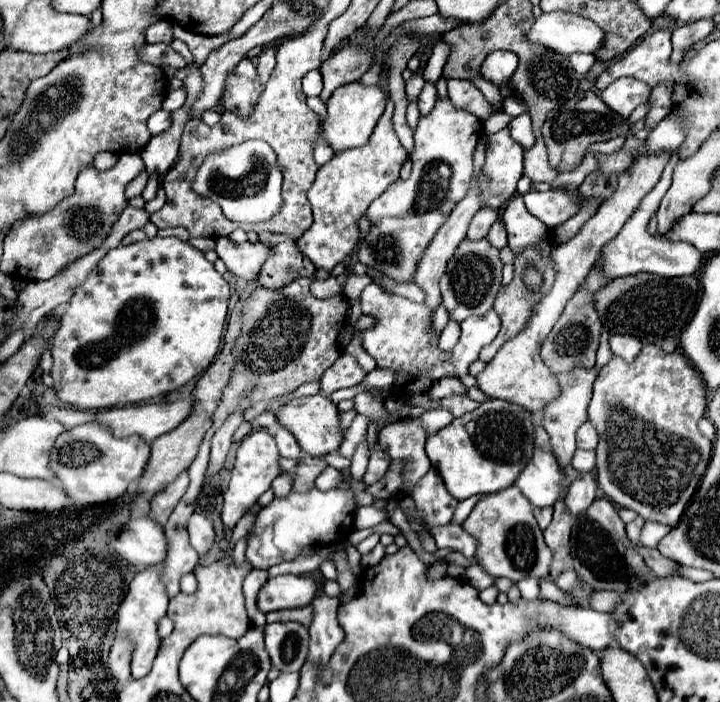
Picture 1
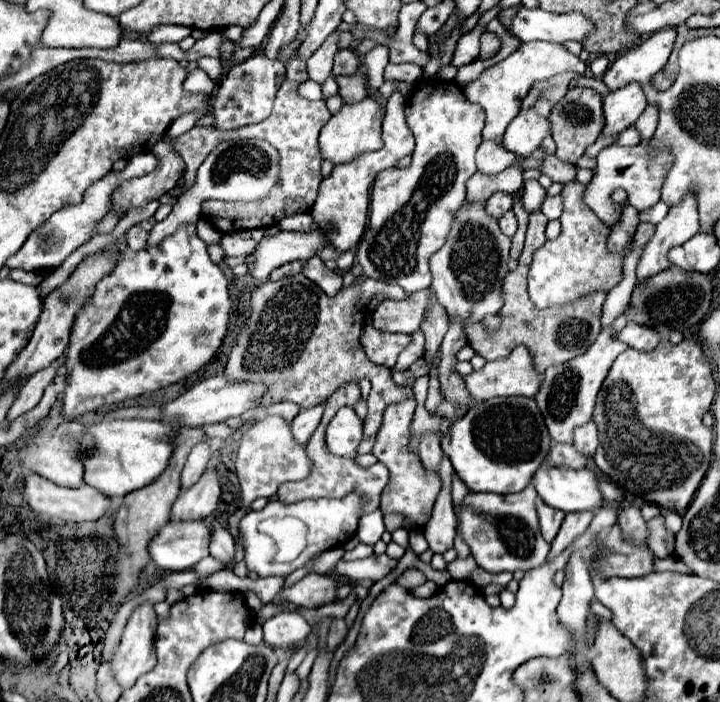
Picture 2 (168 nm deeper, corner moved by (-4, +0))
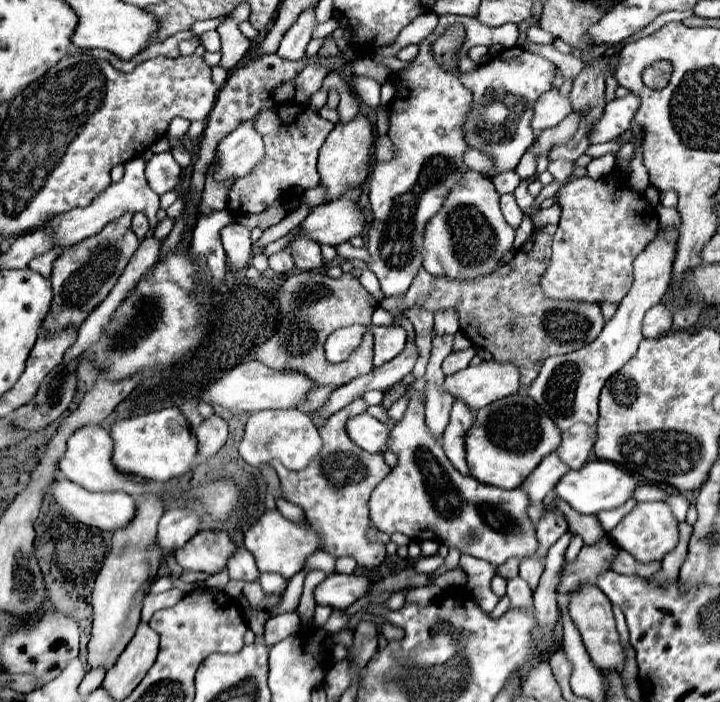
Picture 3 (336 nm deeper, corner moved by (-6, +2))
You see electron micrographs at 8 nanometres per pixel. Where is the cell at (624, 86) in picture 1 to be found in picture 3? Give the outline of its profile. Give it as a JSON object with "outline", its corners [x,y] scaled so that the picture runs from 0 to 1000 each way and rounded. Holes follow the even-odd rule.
{"outline":[[[871,135],[865,141],[854,141],[840,150],[835,170],[824,175],[824,184],[818,187],[818,201],[821,204],[843,204],[865,192],[876,175],[879,164],[888,155],[888,138],[885,135]]]}

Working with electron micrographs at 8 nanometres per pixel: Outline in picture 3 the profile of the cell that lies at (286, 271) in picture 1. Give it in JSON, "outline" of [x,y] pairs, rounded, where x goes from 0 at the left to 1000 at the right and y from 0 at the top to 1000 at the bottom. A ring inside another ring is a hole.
{"outline":[[[388,358],[388,360],[379,360],[374,366],[374,380],[382,386],[382,389],[401,389],[410,377],[407,377],[407,366],[401,363],[401,358]]]}

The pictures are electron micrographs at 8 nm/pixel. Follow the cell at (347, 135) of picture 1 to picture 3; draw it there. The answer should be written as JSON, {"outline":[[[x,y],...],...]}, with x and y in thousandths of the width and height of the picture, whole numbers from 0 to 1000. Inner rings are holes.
{"outline":[[[496,164],[488,175],[465,178],[465,184],[457,189],[454,201],[449,204],[449,209],[443,215],[443,232],[440,232],[446,264],[454,266],[451,286],[471,283],[474,278],[479,278],[507,261],[507,255],[513,249],[513,238],[515,238],[513,235],[515,215],[518,215],[518,187],[515,187],[515,175],[507,164]]]}

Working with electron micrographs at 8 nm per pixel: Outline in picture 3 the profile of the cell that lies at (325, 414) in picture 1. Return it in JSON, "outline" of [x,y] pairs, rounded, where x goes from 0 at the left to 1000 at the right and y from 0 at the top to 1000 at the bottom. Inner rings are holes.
{"outline":[[[501,588],[482,600],[485,623],[513,645],[532,645],[540,625],[540,608],[513,588]]]}

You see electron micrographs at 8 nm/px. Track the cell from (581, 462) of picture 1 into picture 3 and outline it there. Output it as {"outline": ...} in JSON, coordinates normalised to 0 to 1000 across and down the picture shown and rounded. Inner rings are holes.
{"outline":[[[763,645],[746,662],[746,668],[726,685],[724,697],[732,702],[732,708],[735,708],[738,717],[751,717],[757,711],[757,705],[768,702],[771,688],[788,671],[790,671],[790,665],[785,660],[779,660],[779,654],[774,651],[774,645]]]}

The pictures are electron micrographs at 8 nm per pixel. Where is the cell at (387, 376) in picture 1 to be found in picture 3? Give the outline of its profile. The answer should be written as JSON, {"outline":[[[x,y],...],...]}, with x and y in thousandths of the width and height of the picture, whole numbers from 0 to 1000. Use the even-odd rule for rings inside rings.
{"outline":[[[615,440],[604,446],[604,463],[601,463],[604,474],[615,477],[615,474],[635,474],[638,472],[638,460],[635,460],[635,446],[629,446],[629,440]]]}

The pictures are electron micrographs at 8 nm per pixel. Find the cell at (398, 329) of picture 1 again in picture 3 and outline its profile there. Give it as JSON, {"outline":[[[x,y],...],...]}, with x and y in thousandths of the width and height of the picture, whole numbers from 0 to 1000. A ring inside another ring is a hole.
{"outline":[[[515,466],[521,477],[521,511],[518,517],[526,523],[529,517],[551,509],[565,486],[565,474],[560,466]]]}

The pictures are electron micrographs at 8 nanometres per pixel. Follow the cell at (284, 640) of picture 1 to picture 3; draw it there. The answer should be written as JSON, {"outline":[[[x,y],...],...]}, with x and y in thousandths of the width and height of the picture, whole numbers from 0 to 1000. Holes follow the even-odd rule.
{"outline":[[[413,870],[382,876],[382,879],[376,879],[376,882],[368,887],[365,913],[368,913],[368,919],[382,919],[382,916],[393,913],[396,907],[413,902],[415,893],[418,893],[418,882],[415,882]]]}

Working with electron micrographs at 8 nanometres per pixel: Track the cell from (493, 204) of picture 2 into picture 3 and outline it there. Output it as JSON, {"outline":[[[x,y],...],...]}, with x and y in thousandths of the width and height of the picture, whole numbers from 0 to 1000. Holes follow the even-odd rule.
{"outline":[[[715,244],[690,246],[690,249],[685,252],[685,261],[688,261],[688,269],[690,269],[693,278],[699,278],[699,275],[713,275],[715,266],[721,264],[721,258],[724,258],[724,252],[721,252]]]}

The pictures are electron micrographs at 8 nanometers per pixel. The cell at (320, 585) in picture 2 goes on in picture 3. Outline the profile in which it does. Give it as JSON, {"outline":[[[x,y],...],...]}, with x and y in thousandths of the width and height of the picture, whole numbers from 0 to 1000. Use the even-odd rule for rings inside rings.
{"outline":[[[460,816],[449,830],[440,833],[438,856],[443,862],[457,862],[463,868],[482,868],[499,850],[513,845],[513,833],[518,833],[518,828],[507,819]]]}

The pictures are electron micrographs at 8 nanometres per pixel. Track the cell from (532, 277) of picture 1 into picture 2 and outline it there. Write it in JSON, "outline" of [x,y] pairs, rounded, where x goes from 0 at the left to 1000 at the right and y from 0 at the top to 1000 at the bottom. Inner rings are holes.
{"outline":[[[793,258],[782,266],[779,278],[785,286],[779,306],[779,335],[768,343],[760,343],[740,363],[740,375],[735,380],[735,423],[746,437],[765,437],[799,429],[807,420],[821,415],[846,415],[863,397],[865,363],[851,363],[843,358],[843,335],[846,323],[835,318],[835,312],[813,295],[807,286],[813,264],[804,258]]]}

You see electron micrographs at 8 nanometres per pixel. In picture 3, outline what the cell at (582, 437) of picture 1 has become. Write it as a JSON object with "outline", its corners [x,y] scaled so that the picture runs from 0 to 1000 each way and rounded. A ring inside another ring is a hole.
{"outline":[[[799,603],[793,611],[782,617],[782,628],[774,640],[774,648],[779,651],[782,660],[790,662],[790,668],[807,668],[818,654],[818,645],[826,634],[826,623],[829,623],[826,605]]]}

